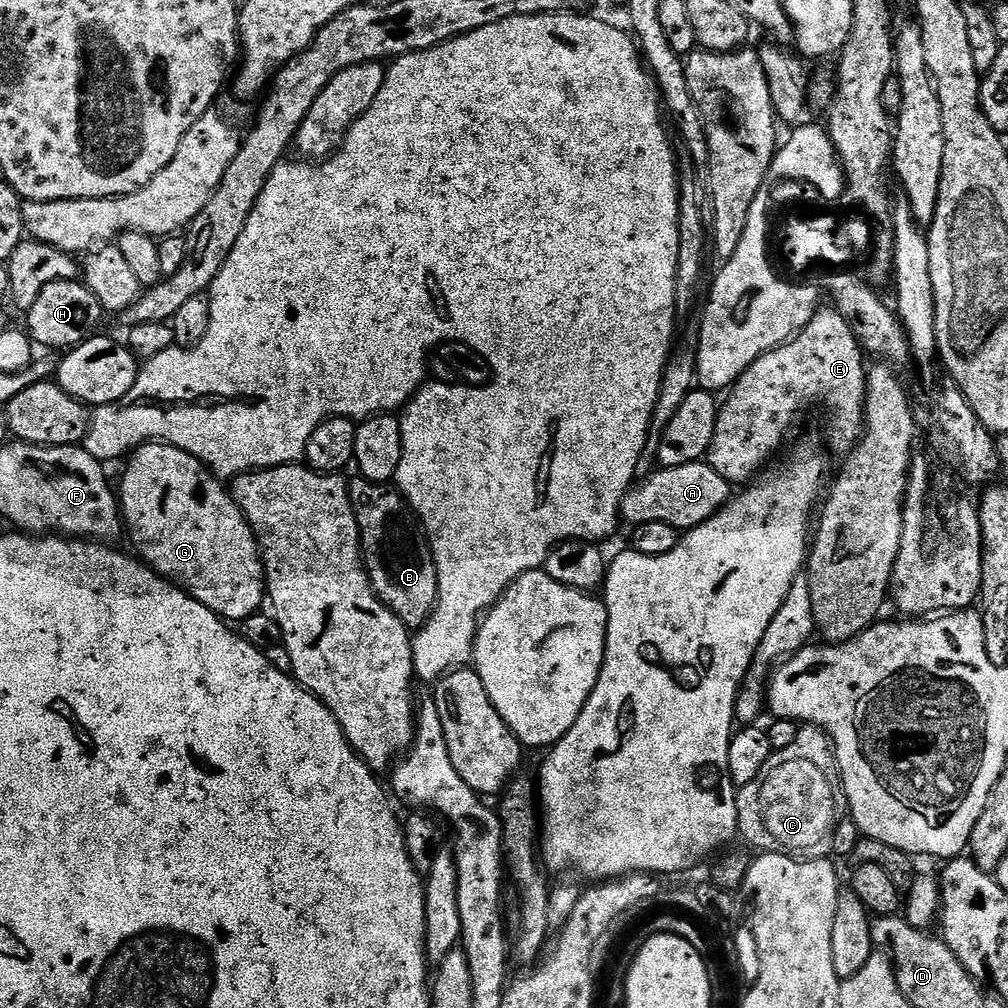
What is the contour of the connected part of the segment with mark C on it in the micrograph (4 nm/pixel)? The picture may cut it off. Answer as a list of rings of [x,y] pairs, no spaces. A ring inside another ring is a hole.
[[[815,726],[801,727],[800,733],[786,746],[786,750],[772,753],[772,757],[762,766],[762,774],[754,778],[745,788],[736,793],[738,806],[739,835],[744,835],[748,844],[753,844],[760,852],[777,852],[783,856],[789,854],[812,854],[820,843],[831,837],[832,829],[842,819],[842,785],[840,769],[836,766],[834,745],[828,739],[828,733]]]

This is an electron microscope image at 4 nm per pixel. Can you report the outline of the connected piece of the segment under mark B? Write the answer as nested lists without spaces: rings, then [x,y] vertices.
[[[363,478],[353,479],[348,486],[348,497],[358,522],[360,531],[360,559],[364,561],[364,573],[376,597],[384,603],[410,630],[418,630],[428,621],[428,615],[436,604],[436,567],[432,561],[432,552],[427,539],[400,493],[400,489],[391,483],[375,484]]]

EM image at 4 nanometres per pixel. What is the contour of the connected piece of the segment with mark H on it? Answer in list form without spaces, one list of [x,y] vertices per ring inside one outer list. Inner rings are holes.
[[[79,279],[50,282],[50,286],[42,289],[34,306],[26,309],[28,324],[26,331],[32,338],[33,345],[44,348],[60,348],[71,350],[91,336],[101,331],[100,323],[106,319],[106,313],[98,298]]]

